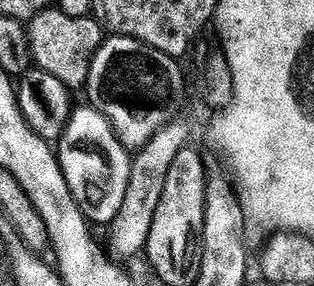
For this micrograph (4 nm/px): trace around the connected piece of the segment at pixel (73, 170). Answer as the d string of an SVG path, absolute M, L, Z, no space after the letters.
M81 105L68 119L68 127L58 143L60 167L72 199L80 206L80 211L89 223L110 224L118 216L130 183L133 155L122 145L114 128L91 106Z

